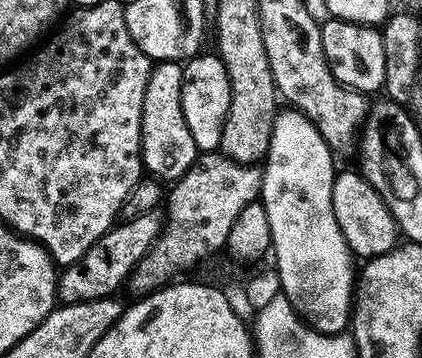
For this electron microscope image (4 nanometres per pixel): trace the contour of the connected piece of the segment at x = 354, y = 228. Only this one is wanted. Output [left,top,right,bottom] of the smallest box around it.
[332,170,399,261]

